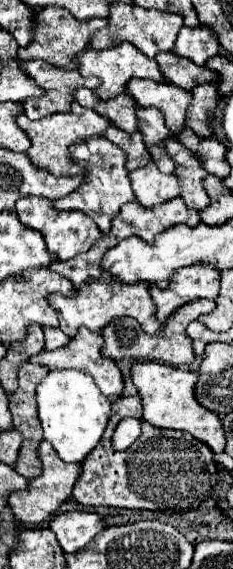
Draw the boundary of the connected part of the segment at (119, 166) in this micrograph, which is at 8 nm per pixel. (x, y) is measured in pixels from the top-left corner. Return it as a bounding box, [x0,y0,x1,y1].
[55,138,135,234]

